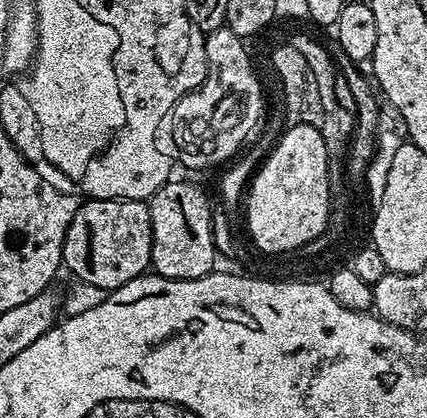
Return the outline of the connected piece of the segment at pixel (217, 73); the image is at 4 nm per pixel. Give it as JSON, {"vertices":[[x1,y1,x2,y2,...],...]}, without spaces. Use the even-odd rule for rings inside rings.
{"vertices":[[227,26,205,35,205,52,209,62,205,80,184,95,171,112,173,139,181,150,181,163,185,167,228,164,233,159,232,155,248,141,249,134,262,126,267,111,267,95,263,89,261,92,261,83,253,72,245,43,242,36,236,35]]}

